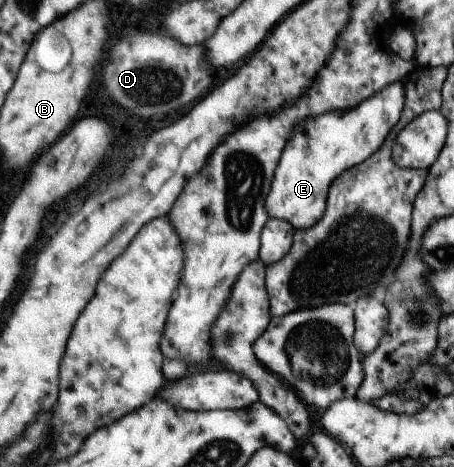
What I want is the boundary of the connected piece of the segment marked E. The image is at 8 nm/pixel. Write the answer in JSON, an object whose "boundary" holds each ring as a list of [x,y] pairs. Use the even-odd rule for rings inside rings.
{"boundary":[[[394,82],[356,107],[330,111],[320,117],[312,117],[314,121],[304,121],[294,127],[264,200],[267,216],[287,221],[294,230],[312,227],[324,213],[330,182],[348,168],[362,163],[382,145],[390,128],[400,117],[404,100],[401,82]]]}

